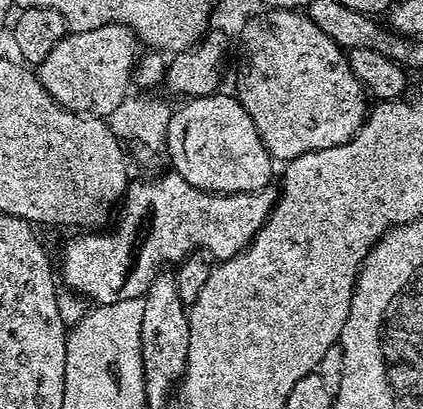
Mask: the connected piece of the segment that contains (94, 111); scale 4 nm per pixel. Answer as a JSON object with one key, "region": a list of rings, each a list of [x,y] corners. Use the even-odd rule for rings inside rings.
{"region":[[[111,22],[93,30],[68,32],[38,65],[42,88],[58,104],[75,114],[107,119],[124,98],[129,97],[137,67],[138,39],[126,26]]]}

